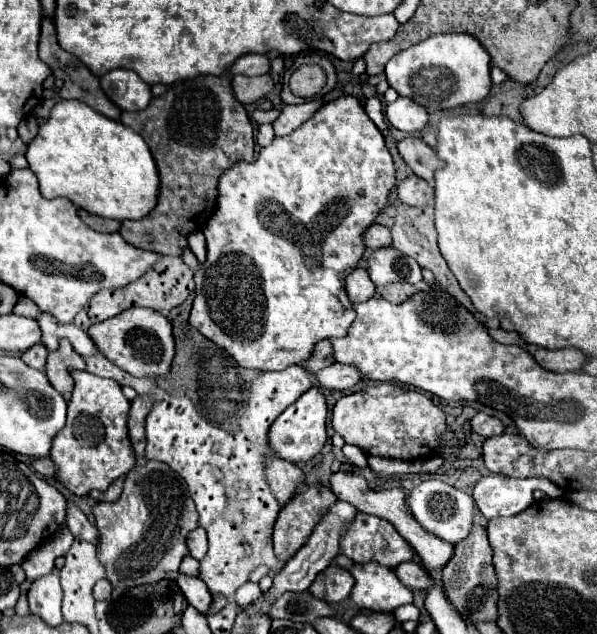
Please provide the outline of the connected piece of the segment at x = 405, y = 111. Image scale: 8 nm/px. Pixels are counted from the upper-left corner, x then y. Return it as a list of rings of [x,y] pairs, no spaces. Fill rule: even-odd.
[[[398,97],[386,107],[386,119],[398,131],[414,133],[428,125],[428,113],[422,105],[410,101],[408,97]]]

